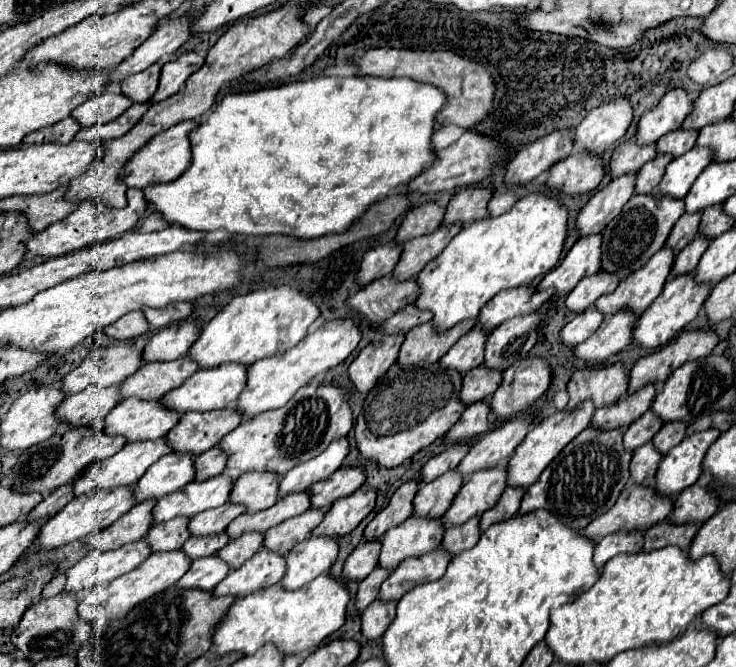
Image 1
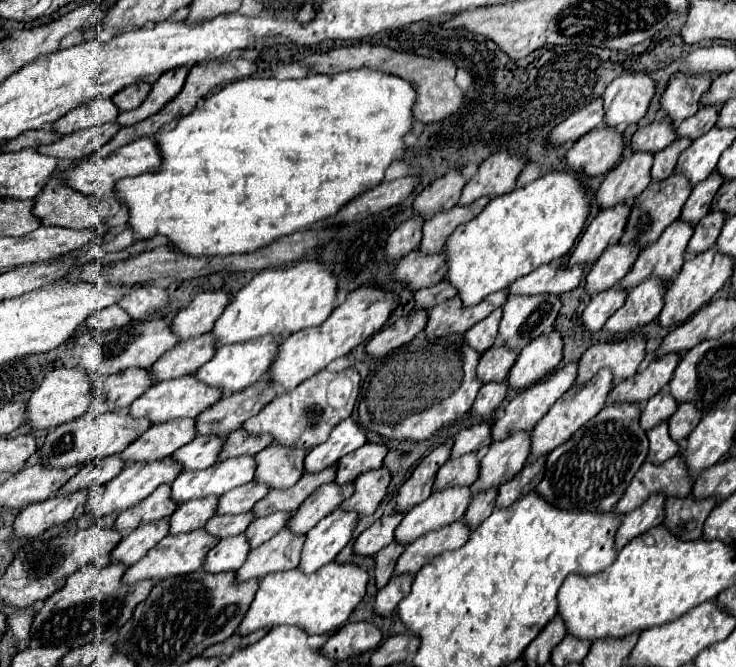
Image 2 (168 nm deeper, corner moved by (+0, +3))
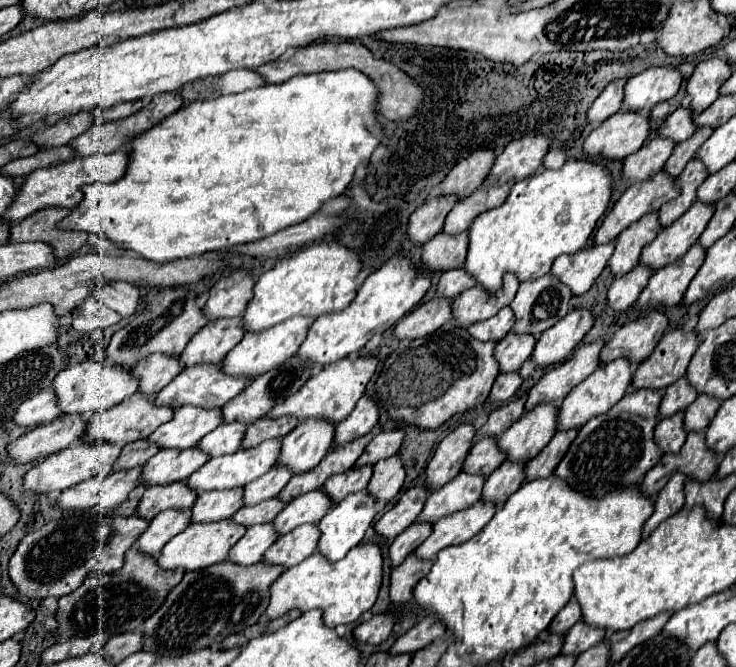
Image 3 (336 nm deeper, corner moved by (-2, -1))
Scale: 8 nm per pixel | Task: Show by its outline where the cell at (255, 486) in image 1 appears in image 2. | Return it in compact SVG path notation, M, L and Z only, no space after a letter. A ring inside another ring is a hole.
M270 445L270 447L266 447L264 451L260 451L256 455L256 475L254 475L254 481L256 483L264 483L270 489L288 489L302 477L304 457L306 457L306 451L288 449L288 447L280 447L280 445Z

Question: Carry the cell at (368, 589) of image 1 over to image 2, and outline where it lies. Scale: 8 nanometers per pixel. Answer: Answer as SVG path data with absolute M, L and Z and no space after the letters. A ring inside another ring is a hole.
M390 543L388 547L384 547L382 551L376 553L376 571L374 571L374 579L376 579L376 589L382 589L394 571L394 565L400 557L400 553L404 551L404 545L398 543Z

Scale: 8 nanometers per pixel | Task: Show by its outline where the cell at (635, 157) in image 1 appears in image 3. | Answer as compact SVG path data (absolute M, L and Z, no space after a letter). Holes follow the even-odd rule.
M678 107L676 111L672 111L666 117L666 121L662 123L662 127L658 129L658 135L660 137L668 137L674 143L680 143L680 141L686 141L696 129L698 127L694 125L692 111L688 107Z

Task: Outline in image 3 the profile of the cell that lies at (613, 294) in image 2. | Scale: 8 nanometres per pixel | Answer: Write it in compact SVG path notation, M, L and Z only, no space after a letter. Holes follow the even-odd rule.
M636 265L626 275L620 275L614 279L614 283L608 289L608 303L614 311L626 311L634 301L640 297L642 289L646 287L648 279L652 277L652 269L646 265Z

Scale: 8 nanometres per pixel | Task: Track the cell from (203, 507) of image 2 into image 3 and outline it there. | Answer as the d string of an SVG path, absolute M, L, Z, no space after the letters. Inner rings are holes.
M234 487L228 491L204 491L198 495L192 507L192 521L220 521L232 517L242 507L242 489Z

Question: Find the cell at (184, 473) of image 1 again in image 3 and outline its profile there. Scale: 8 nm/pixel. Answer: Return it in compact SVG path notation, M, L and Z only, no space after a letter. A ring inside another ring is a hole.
M222 423L220 427L216 427L212 433L208 433L198 447L202 451L206 451L212 457L218 455L228 455L228 453L236 453L242 447L242 439L246 433L246 425L244 423Z

